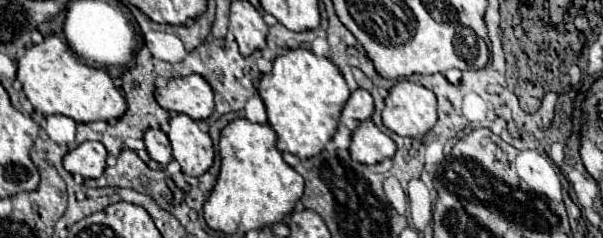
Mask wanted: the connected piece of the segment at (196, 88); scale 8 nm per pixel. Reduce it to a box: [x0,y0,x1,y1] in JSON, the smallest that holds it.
[156,74,214,120]

